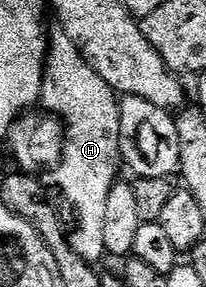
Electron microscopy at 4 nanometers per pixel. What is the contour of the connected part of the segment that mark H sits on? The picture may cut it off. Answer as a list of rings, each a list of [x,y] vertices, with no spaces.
[[[53,30],[54,33],[46,43],[44,56],[44,84],[40,90],[40,103],[47,114],[55,117],[64,129],[64,148],[62,157],[51,172],[52,179],[56,182],[56,191],[60,199],[68,208],[63,208],[62,215],[66,220],[70,249],[78,253],[88,263],[99,264],[100,258],[105,258],[104,242],[102,236],[106,233],[106,200],[110,197],[110,189],[118,181],[116,175],[122,171],[120,157],[120,99],[118,92],[82,57],[78,45],[70,41],[70,37],[64,31]]]

